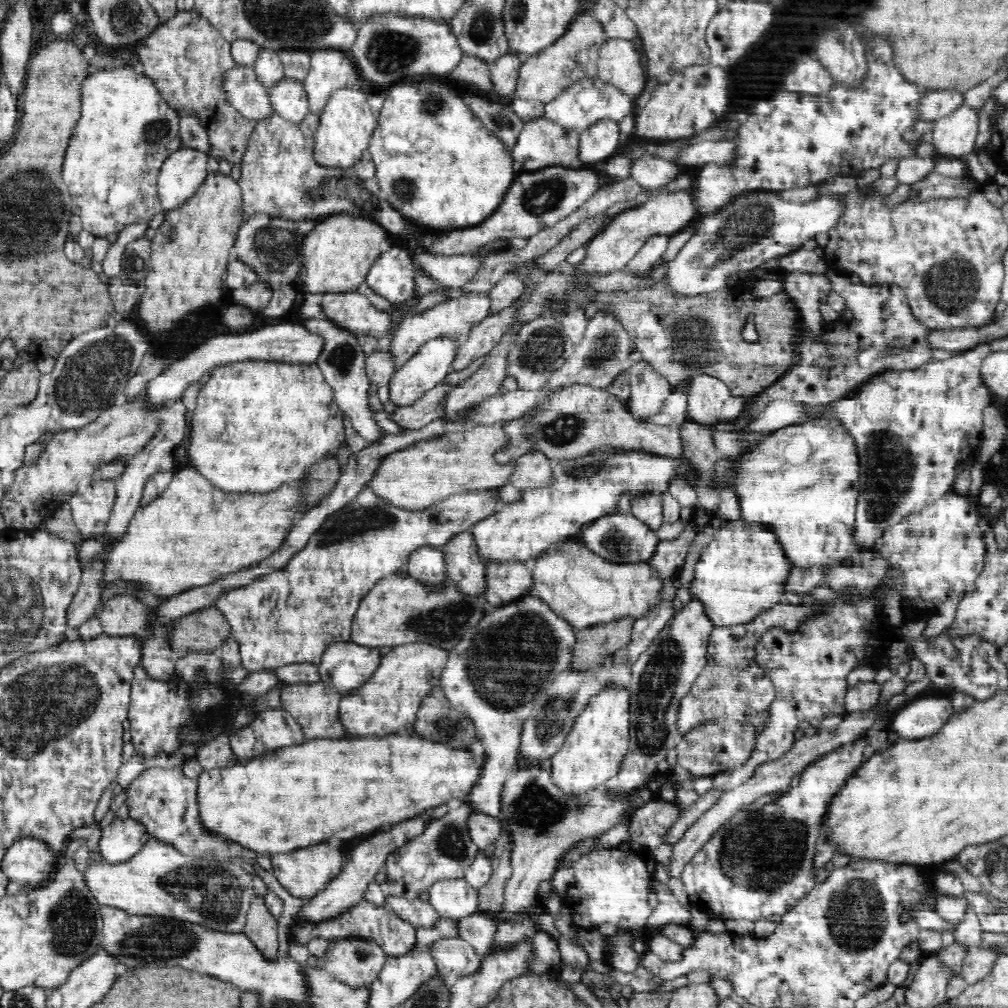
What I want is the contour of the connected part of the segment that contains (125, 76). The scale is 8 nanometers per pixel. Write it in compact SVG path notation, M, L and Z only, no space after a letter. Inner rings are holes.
M117 68L94 70L90 74L80 82L80 120L72 128L74 132L65 152L61 177L70 188L73 214L80 216L83 230L94 237L105 238L108 234L119 235L130 224L148 225L152 216L167 211L160 203L157 177L166 156L181 144L178 115L144 73Z

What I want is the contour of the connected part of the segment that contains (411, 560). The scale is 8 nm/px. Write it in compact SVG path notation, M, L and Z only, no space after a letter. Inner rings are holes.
M420 546L408 556L407 574L424 582L438 582L447 574L440 546Z

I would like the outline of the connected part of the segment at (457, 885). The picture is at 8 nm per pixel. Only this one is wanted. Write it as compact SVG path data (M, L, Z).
M440 878L428 888L428 904L442 919L467 918L478 910L477 889L470 886L464 878Z

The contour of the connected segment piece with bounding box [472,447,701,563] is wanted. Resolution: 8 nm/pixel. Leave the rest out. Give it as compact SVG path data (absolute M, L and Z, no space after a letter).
M606 447L576 458L551 460L550 467L552 470L550 486L522 490L520 500L513 503L500 503L495 512L472 526L483 558L532 563L548 556L554 548L558 548L566 541L579 540L583 528L589 523L608 515L628 513L631 504L646 495L662 496L666 494L676 479L688 481L688 485L694 490L701 481L701 474L697 466L691 464L687 458L662 456L655 452L644 451L644 449Z

